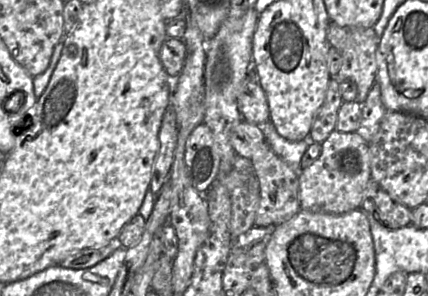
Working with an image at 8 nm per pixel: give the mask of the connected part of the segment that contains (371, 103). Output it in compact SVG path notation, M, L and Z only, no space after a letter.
M375 82L362 104L362 119L356 133L369 143L377 134L386 112L381 99L380 85Z

